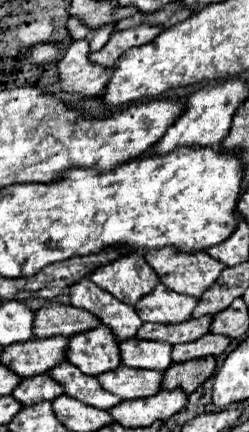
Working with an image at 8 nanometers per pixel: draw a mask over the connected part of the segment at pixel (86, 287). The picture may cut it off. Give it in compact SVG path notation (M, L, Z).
M88 278L76 282L70 288L70 304L98 316L102 324L110 326L116 340L134 338L142 326L142 320L134 310L134 306L116 300L110 292L98 288Z

